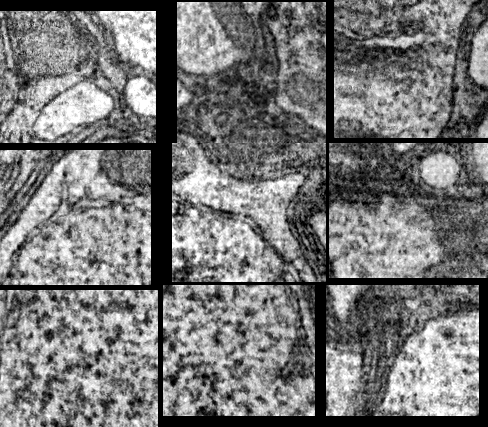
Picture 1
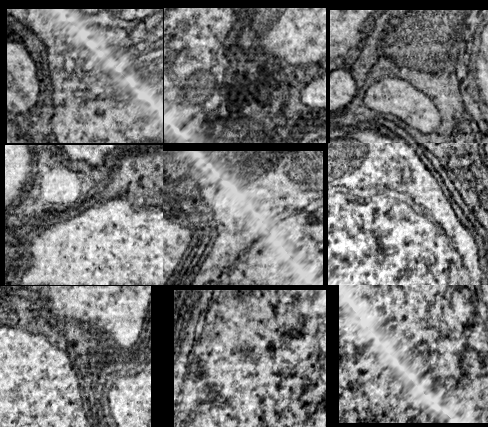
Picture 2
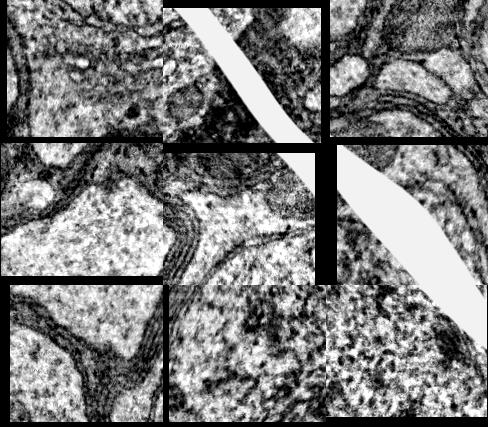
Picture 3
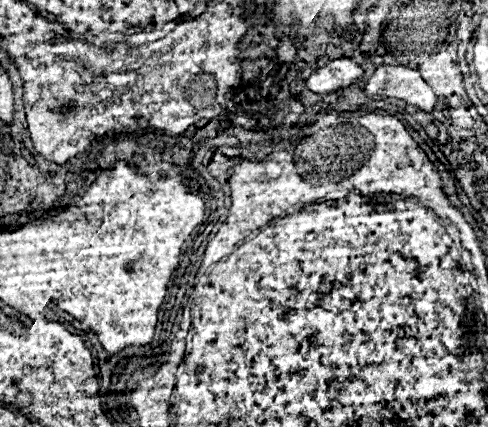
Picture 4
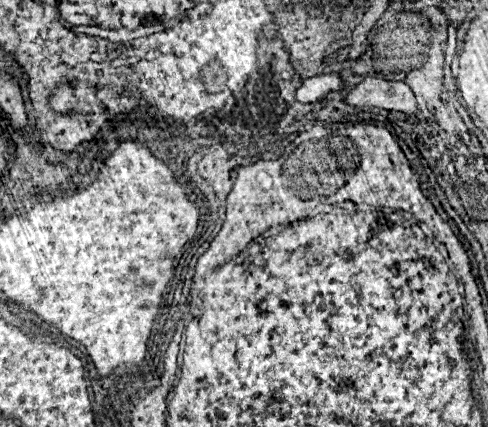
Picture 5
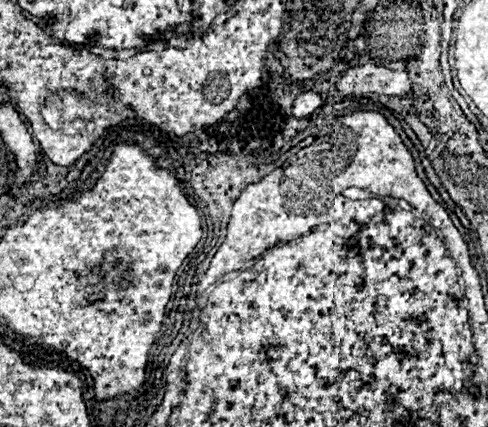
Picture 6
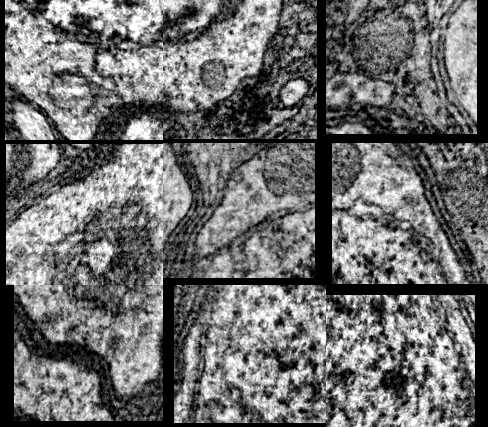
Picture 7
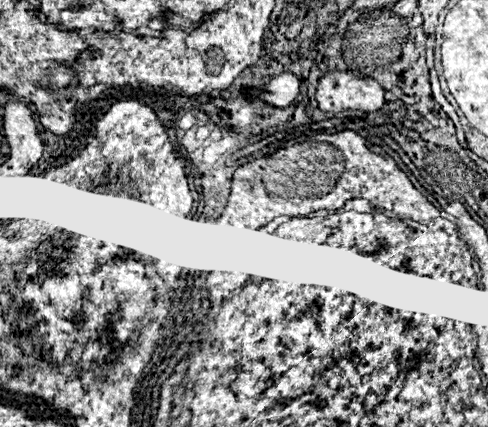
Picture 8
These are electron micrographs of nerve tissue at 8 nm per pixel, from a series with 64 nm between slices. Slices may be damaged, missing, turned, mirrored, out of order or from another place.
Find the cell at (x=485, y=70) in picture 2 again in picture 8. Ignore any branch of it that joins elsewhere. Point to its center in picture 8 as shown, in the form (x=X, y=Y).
(x=485, y=56)

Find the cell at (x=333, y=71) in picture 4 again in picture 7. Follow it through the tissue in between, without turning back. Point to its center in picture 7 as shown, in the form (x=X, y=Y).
(x=297, y=89)

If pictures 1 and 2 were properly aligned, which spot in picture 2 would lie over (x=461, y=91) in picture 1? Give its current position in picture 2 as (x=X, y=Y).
(x=47, y=111)

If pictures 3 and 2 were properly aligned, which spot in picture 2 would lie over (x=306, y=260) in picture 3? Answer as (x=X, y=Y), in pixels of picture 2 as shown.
(x=334, y=227)

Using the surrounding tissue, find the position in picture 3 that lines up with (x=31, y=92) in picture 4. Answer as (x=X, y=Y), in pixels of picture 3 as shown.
(x=33, y=87)

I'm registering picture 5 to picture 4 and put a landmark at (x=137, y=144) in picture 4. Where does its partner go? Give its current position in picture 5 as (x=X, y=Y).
(x=146, y=133)

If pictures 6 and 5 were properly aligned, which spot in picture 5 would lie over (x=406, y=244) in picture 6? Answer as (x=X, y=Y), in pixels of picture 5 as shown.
(x=405, y=258)

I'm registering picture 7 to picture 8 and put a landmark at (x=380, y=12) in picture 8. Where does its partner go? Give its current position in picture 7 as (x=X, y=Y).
(x=386, y=15)

